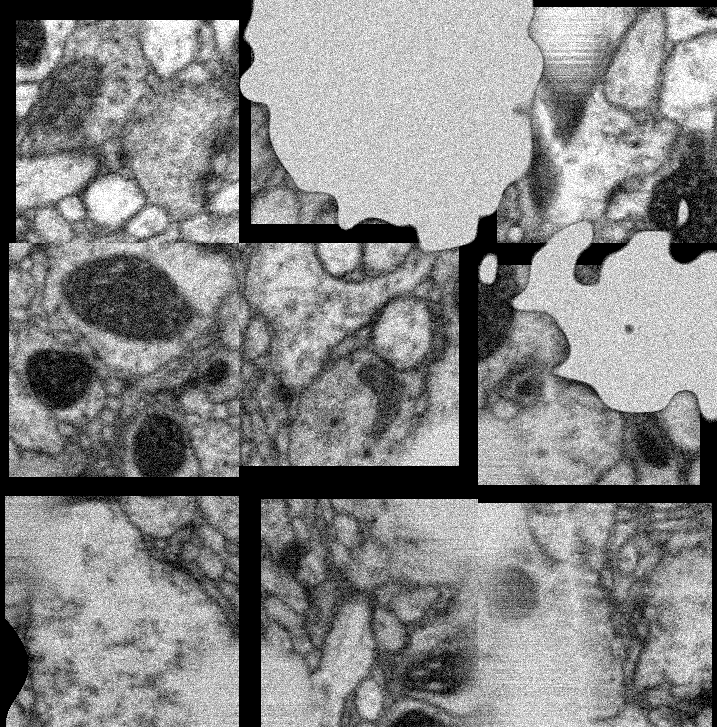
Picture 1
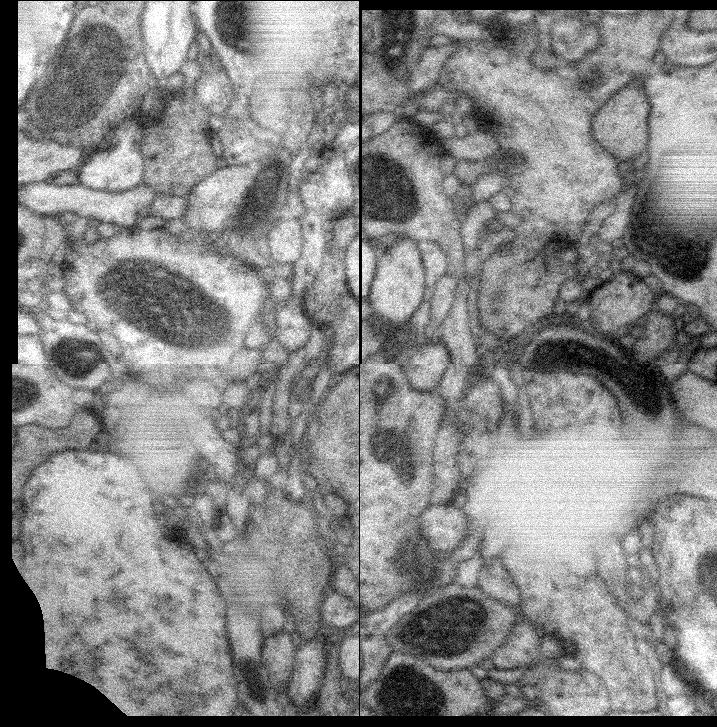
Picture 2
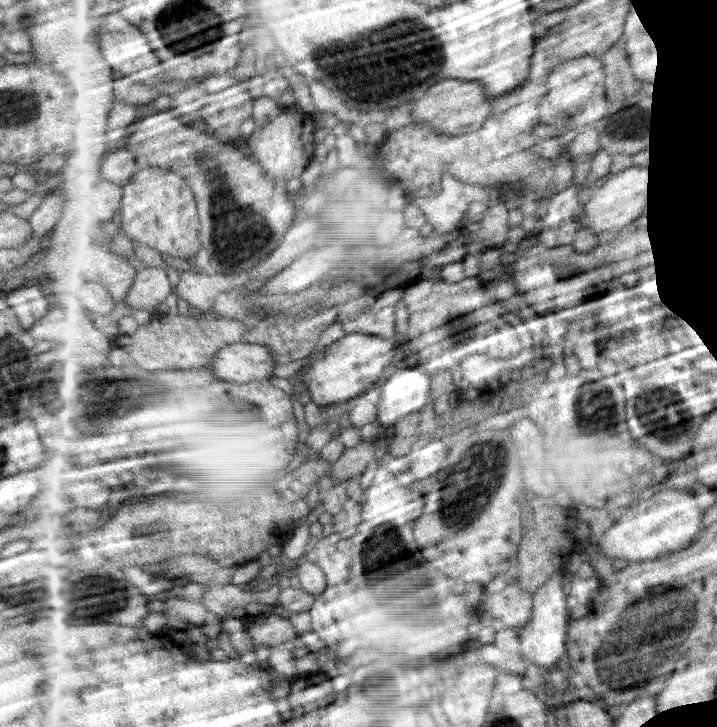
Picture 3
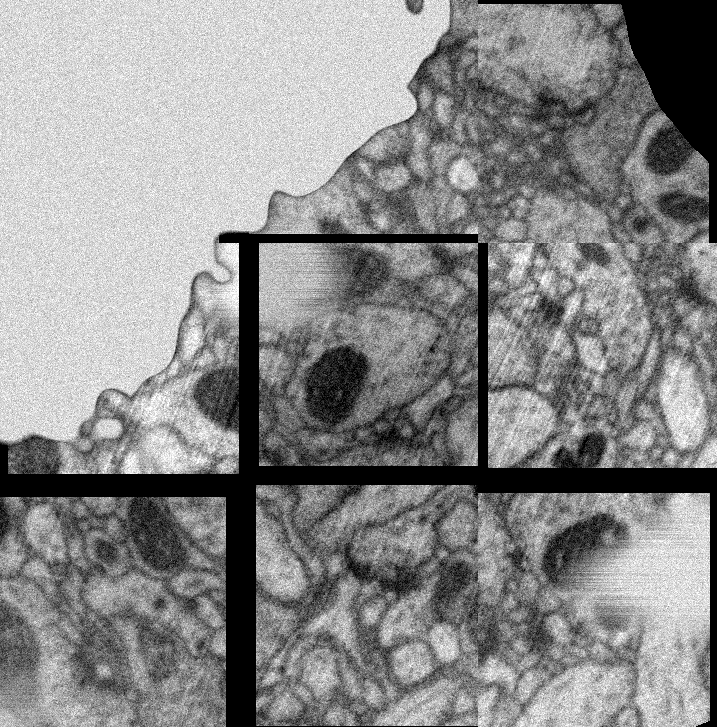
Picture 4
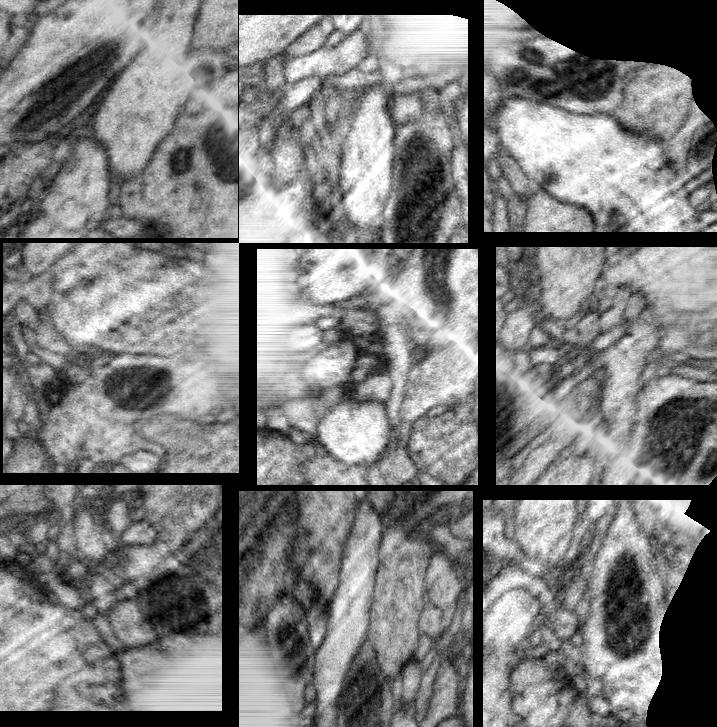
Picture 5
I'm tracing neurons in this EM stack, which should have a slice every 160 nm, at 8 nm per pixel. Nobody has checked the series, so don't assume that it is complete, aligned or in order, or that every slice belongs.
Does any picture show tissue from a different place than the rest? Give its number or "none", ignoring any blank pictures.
none

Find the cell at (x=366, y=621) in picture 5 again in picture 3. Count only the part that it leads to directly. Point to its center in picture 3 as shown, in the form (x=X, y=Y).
(x=254, y=360)

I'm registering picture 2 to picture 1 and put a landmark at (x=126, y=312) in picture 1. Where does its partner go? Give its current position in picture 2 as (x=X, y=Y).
(x=143, y=306)

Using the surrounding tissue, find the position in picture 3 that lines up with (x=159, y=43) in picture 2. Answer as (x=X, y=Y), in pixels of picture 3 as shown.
(x=669, y=528)

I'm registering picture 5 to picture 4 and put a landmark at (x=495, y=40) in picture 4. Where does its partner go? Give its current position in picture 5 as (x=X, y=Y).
(x=39, y=631)

